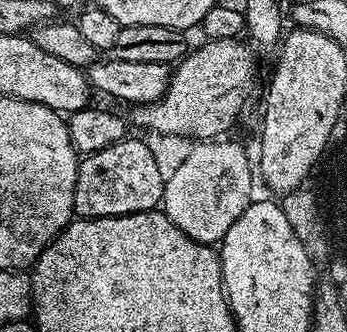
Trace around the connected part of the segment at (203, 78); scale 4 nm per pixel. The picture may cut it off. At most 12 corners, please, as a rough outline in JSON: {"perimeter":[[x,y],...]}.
{"perimeter":[[201,43],[173,66],[140,128],[201,142],[229,134],[258,85],[255,50]]}

